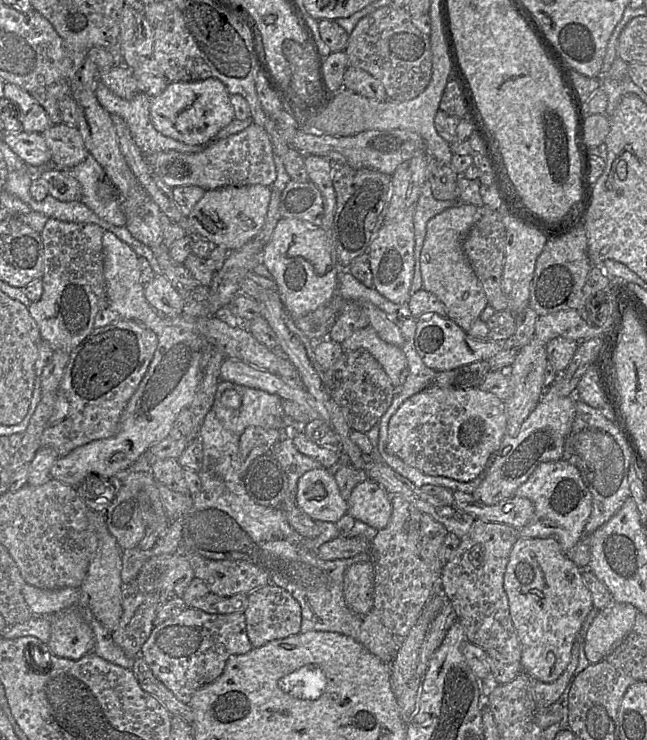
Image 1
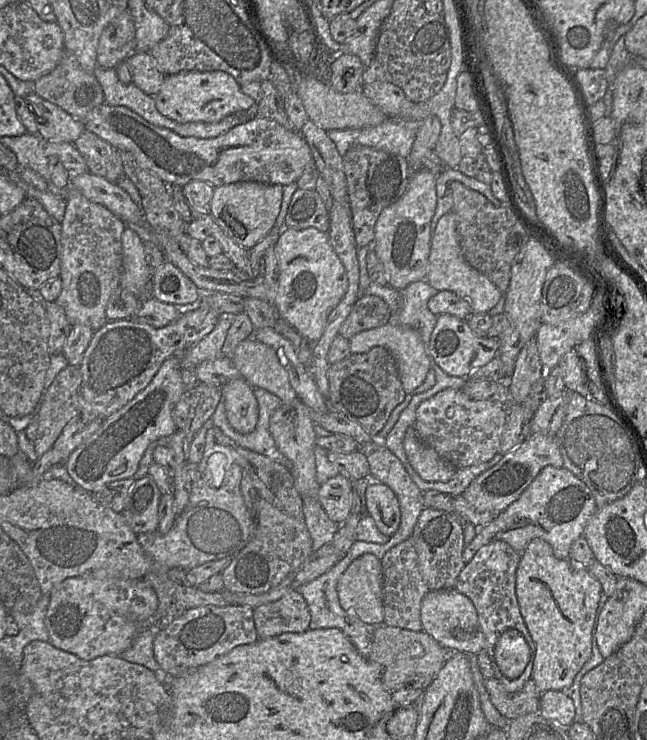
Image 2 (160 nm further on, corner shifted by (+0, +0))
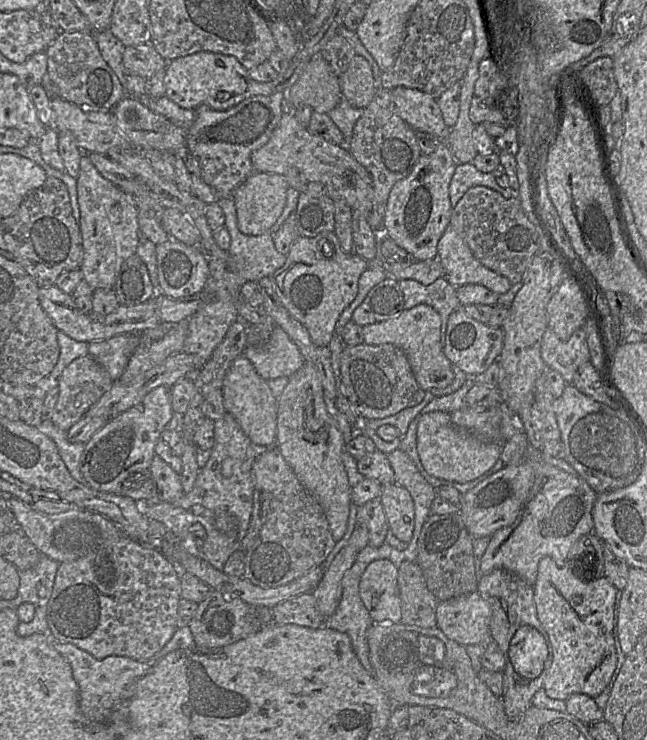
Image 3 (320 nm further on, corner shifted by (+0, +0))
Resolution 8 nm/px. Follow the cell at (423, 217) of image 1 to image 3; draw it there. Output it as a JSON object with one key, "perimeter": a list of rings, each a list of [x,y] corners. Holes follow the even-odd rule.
{"perimeter":[[[472,163],[457,164],[449,184],[449,198],[454,207],[465,192],[474,186],[484,186],[500,193],[504,198],[518,198],[518,191],[500,187],[493,173],[482,173]]]}

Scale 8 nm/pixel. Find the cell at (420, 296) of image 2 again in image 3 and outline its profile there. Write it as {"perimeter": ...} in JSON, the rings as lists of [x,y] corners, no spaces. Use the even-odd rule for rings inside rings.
{"perimeter":[[[444,277],[436,279],[429,285],[423,285],[413,279],[402,279],[398,281],[404,296],[404,310],[409,310],[419,304],[425,304],[438,312],[441,317],[441,334],[443,336],[444,345],[448,318],[453,311],[461,307],[460,301],[456,295],[456,287],[451,285]]]}

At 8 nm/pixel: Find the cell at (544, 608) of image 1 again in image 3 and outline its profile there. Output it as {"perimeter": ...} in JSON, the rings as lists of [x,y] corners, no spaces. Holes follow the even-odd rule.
{"perimeter":[[[551,557],[541,558],[533,586],[537,617],[549,636],[553,654],[552,664],[545,675],[542,688],[550,698],[563,701],[575,693],[596,698],[609,686],[612,686],[618,659],[614,624],[621,591],[605,576],[595,577],[593,573],[587,577],[580,577],[572,569],[573,561],[574,558],[570,558],[565,565],[559,566]]]}

